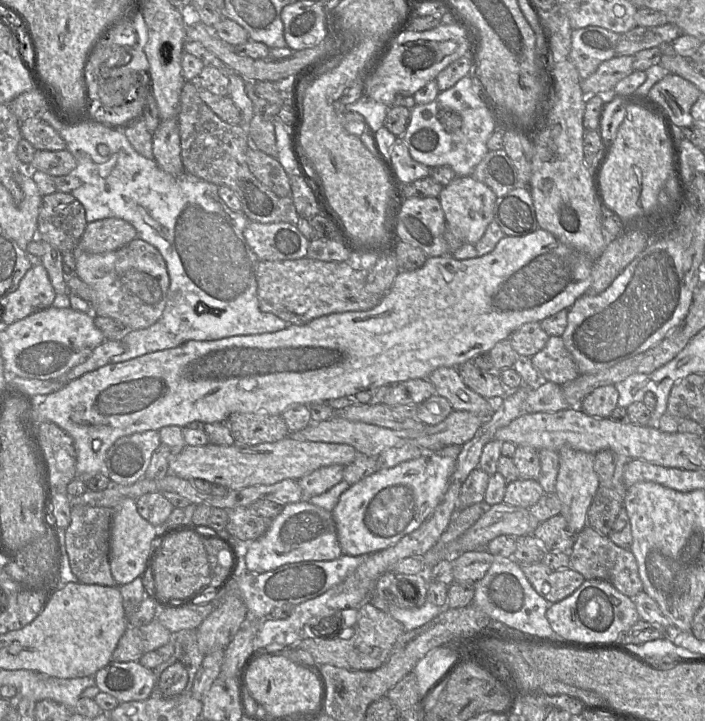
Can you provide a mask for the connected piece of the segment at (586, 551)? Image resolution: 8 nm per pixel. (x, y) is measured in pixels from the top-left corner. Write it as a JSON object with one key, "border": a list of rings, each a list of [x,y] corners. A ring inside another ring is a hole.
{"border":[[[588,525],[575,536],[575,541],[568,554],[570,567],[580,573],[585,580],[609,582],[620,593],[630,598],[643,591],[638,564],[631,550],[620,548],[608,536],[598,533]]]}

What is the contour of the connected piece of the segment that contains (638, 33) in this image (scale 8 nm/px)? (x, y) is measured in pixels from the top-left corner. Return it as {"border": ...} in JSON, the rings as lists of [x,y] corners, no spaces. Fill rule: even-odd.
{"border":[[[671,23],[656,27],[636,26],[626,33],[619,34],[616,55],[634,56],[641,50],[659,47],[664,43],[672,44],[682,34],[680,28]]]}

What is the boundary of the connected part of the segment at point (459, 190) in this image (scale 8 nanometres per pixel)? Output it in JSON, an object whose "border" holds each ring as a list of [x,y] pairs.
{"border":[[[472,176],[457,177],[445,186],[438,197],[444,212],[446,227],[463,244],[475,245],[494,220],[497,196],[484,183]]]}

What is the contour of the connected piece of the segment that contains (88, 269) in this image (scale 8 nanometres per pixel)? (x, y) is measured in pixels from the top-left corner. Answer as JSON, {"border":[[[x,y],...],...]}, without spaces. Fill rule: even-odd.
{"border":[[[136,238],[127,245],[106,253],[94,254],[77,246],[74,250],[75,274],[93,290],[90,312],[114,318],[132,330],[150,327],[161,317],[169,289],[169,274],[159,250]]]}

